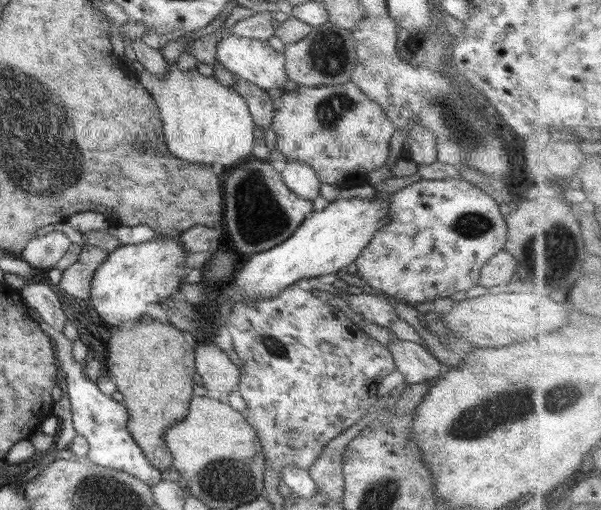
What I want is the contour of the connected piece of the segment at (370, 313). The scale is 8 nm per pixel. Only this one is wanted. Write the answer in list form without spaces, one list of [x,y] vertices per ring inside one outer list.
[[[363,292],[349,295],[348,302],[354,312],[383,327],[388,327],[392,320],[399,317],[393,302],[384,295]]]

